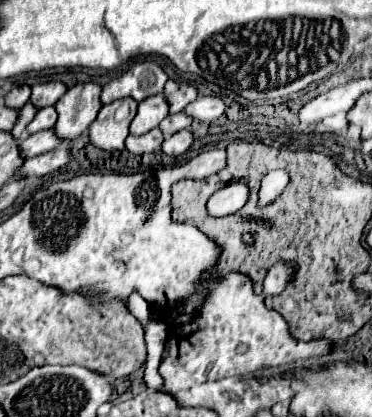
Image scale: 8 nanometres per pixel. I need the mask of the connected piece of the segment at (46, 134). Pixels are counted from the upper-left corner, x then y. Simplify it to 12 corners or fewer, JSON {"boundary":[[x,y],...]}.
{"boundary":[[54,129],[20,139],[22,157],[54,151],[64,139]]}

